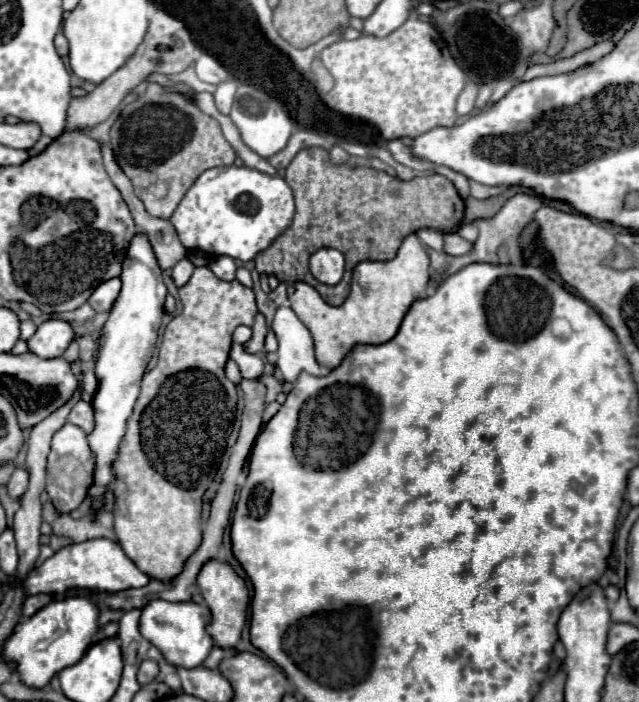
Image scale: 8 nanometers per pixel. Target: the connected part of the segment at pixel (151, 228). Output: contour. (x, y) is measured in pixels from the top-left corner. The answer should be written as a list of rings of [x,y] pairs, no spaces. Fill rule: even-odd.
[[[103,145],[103,165],[113,181],[113,185],[121,191],[125,203],[129,205],[129,211],[135,219],[135,225],[139,231],[147,233],[149,235],[149,241],[155,249],[155,255],[157,255],[157,261],[161,265],[161,269],[165,267],[171,267],[175,265],[177,261],[185,259],[187,255],[187,249],[183,247],[183,243],[179,241],[177,233],[175,233],[175,227],[167,221],[167,219],[159,219],[159,217],[151,217],[143,203],[135,197],[135,191],[133,191],[133,185],[131,181],[127,179],[127,175],[119,169],[113,153],[111,153],[111,147],[109,145]]]

